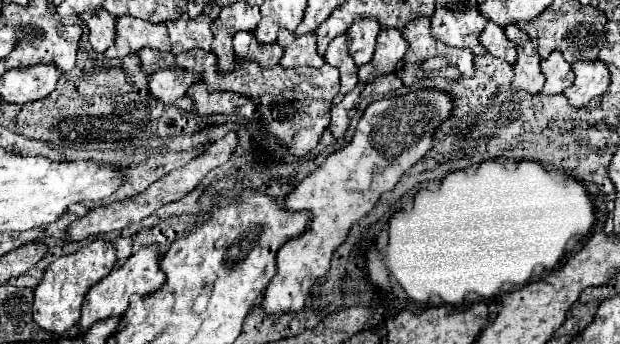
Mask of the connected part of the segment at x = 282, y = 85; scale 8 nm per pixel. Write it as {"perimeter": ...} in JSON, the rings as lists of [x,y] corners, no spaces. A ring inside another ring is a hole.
{"perimeter":[[[145,47],[137,55],[141,61],[141,69],[147,75],[161,71],[163,67],[187,67],[187,71],[199,71],[199,77],[209,91],[227,89],[253,99],[259,111],[259,119],[265,127],[265,133],[271,137],[277,137],[281,145],[287,147],[295,159],[307,157],[317,147],[323,131],[329,125],[331,101],[339,91],[339,71],[335,71],[335,67],[331,67],[329,63],[325,63],[319,69],[315,67],[283,69],[281,65],[273,69],[261,69],[257,63],[237,63],[229,75],[221,75],[217,73],[215,55],[205,51],[191,49],[179,55],[167,55]]]}

